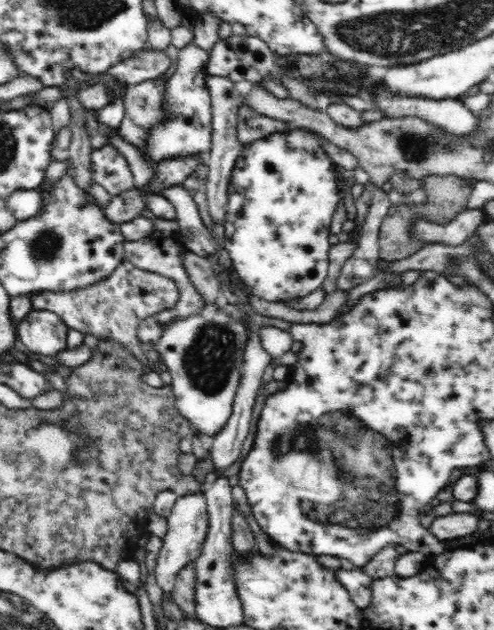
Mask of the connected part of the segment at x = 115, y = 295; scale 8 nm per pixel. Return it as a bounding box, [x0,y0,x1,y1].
[33,259,179,364]

